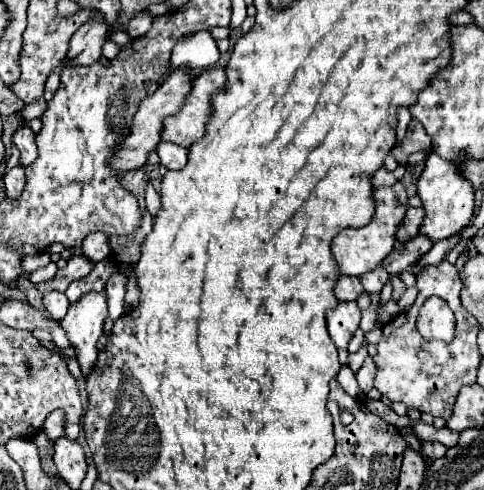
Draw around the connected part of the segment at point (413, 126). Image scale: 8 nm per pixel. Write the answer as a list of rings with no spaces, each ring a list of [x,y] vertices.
[[[413,120],[409,124],[407,136],[393,150],[393,156],[397,158],[399,164],[405,164],[407,158],[409,158],[409,154],[413,154],[413,152],[429,152],[431,148],[433,148],[431,136],[425,132],[425,128],[421,126],[419,120]]]

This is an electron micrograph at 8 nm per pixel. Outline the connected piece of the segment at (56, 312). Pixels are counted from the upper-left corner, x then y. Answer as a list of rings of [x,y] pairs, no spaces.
[[[59,290],[47,292],[47,294],[43,296],[43,304],[45,304],[49,316],[55,318],[55,320],[61,320],[61,318],[67,314],[67,308],[69,308],[67,296],[65,296],[63,292],[59,292]]]

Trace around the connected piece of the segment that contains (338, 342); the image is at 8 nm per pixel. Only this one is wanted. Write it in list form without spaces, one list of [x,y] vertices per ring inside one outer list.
[[[341,302],[335,310],[327,314],[327,328],[337,348],[349,346],[349,340],[353,338],[353,332],[359,328],[359,322],[361,310],[357,302]]]

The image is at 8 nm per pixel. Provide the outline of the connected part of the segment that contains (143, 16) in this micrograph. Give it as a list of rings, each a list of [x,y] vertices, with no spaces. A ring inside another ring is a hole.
[[[143,10],[139,16],[135,16],[135,20],[129,22],[129,26],[127,26],[129,36],[131,38],[139,38],[139,36],[147,34],[151,30],[151,26],[153,26],[153,20],[155,20],[155,16],[149,14],[147,10]]]

